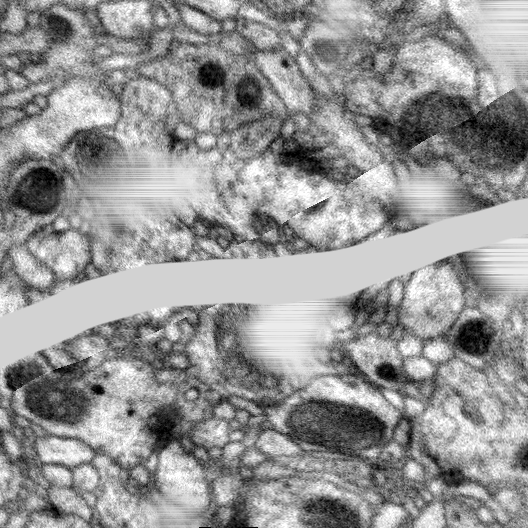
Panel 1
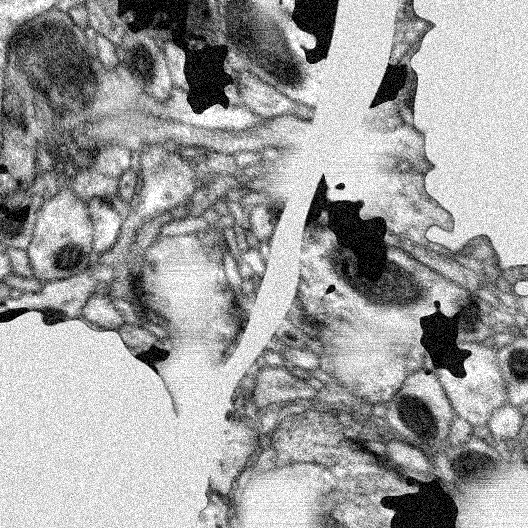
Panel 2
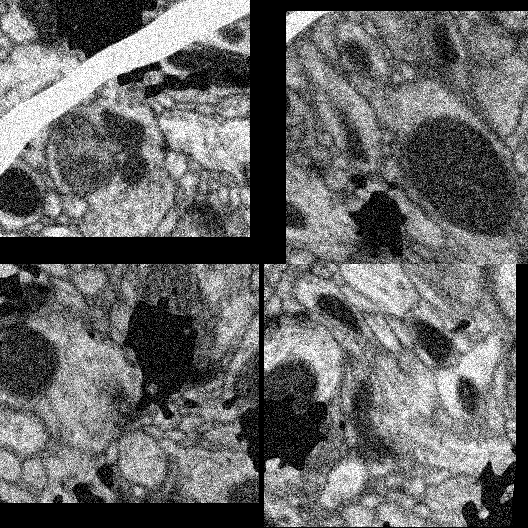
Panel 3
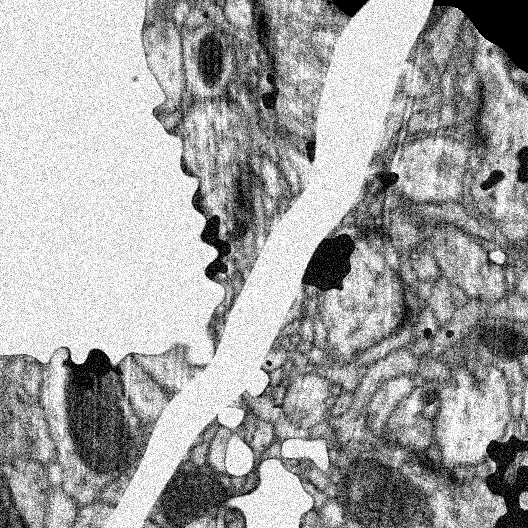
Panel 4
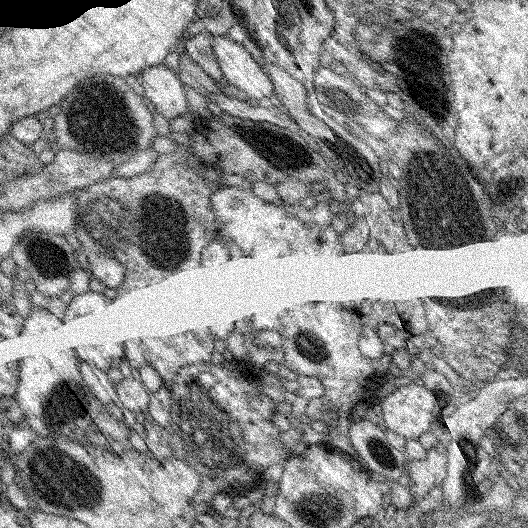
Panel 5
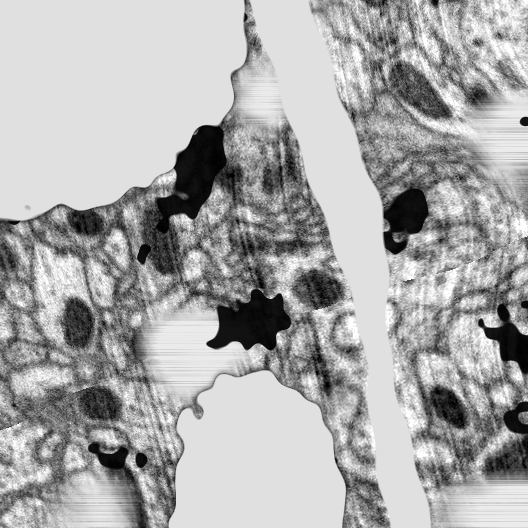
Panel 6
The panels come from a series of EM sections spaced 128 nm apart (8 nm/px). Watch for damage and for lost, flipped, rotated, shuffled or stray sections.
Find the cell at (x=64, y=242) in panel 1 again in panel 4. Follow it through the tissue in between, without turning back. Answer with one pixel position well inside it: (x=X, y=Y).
(x=381, y=404)

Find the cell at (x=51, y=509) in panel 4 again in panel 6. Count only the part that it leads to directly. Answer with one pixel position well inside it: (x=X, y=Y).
(x=343, y=22)

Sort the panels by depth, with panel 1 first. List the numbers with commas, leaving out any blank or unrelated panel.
1, 3, 5, 6, 2, 4

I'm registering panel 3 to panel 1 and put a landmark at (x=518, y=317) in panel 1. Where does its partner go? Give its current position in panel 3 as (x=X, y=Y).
(x=476, y=348)

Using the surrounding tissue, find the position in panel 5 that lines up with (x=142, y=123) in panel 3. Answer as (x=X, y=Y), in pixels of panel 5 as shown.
(x=182, y=200)

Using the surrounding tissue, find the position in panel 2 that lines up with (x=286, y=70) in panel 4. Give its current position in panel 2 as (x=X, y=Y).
(x=333, y=439)

